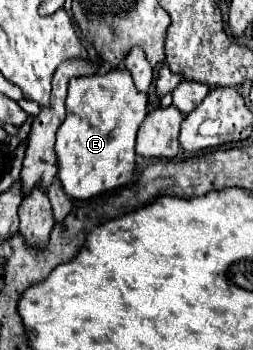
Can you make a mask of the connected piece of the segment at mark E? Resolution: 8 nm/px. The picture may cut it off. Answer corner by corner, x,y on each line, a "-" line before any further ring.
126,69
104,75
76,77
68,85
66,119
56,135
58,179
70,199
86,201
128,185
136,167
136,133
146,115
146,95
140,93

